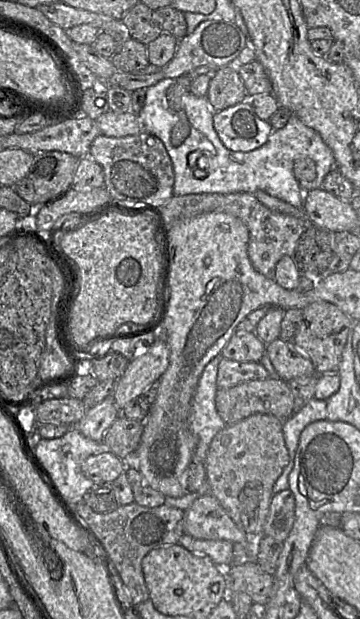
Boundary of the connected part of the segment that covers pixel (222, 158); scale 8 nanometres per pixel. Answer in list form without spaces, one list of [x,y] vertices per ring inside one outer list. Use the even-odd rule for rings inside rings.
[[[165,78],[148,87],[145,105],[136,115],[139,117],[141,132],[158,137],[168,152],[174,171],[173,196],[200,193],[254,193],[262,190],[297,208],[303,208],[305,192],[293,173],[295,161],[304,157],[311,158],[316,164],[315,181],[318,183],[336,163],[332,150],[324,143],[320,134],[293,114],[283,128],[272,131],[261,147],[248,152],[226,148],[214,129],[215,111],[207,97],[198,97],[187,92],[180,98],[181,107],[173,108],[171,103],[166,104],[166,92],[175,82],[176,79]],[[177,122],[188,123],[189,134],[181,145],[174,146],[171,143],[171,130]]]

